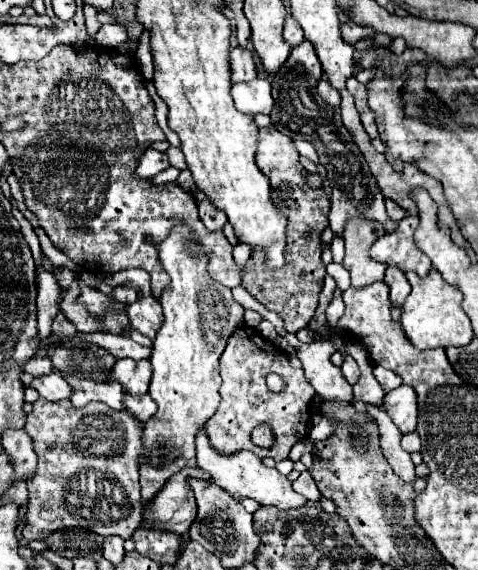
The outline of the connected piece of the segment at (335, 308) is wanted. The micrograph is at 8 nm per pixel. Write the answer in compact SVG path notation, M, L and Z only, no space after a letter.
M334 298L332 302L330 302L330 306L326 308L326 318L328 318L328 324L330 324L330 328L336 332L336 334L342 334L340 330L336 330L336 322L338 322L338 318L344 314L344 302L342 302L342 298Z

